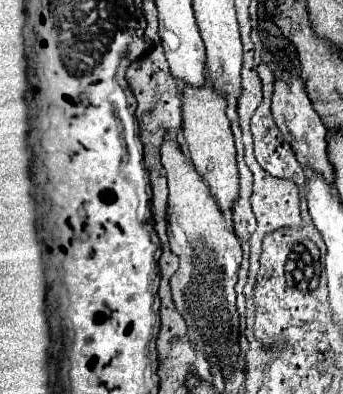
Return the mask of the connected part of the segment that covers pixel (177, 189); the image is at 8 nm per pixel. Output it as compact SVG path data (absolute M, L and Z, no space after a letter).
M167 136L163 138L161 144L161 164L165 168L167 176L167 186L169 186L169 204L167 204L167 234L169 234L169 246L171 252L179 256L179 270L171 278L171 292L173 292L173 302L177 310L183 314L189 334L191 334L191 344L207 352L207 358L211 362L219 362L219 368L225 378L231 376L231 362L237 360L239 354L239 314L235 310L235 290L233 286L237 284L237 270L241 264L241 242L235 234L235 230L229 226L225 214L219 210L217 200L211 196L205 180L195 172L195 166L187 152L181 148L179 142L169 140Z

